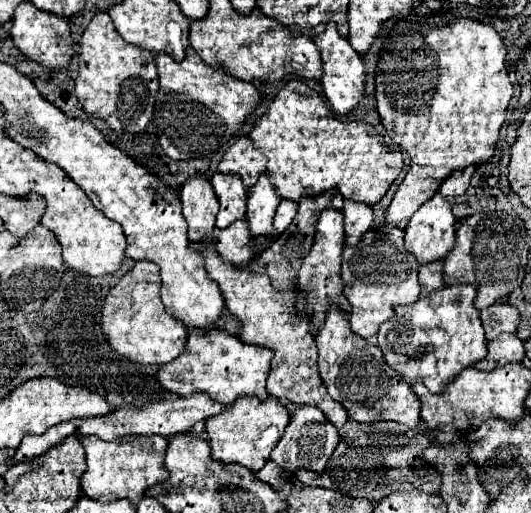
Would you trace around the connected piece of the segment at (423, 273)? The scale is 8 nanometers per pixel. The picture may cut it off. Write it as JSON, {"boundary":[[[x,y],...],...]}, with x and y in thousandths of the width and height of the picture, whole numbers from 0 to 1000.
{"boundary":[[[817,509],[806,513],[798,520],[791,520],[787,532],[787,548],[791,548],[791,579],[806,579],[810,571],[825,567],[836,559],[836,544],[832,544],[832,509]]]}

